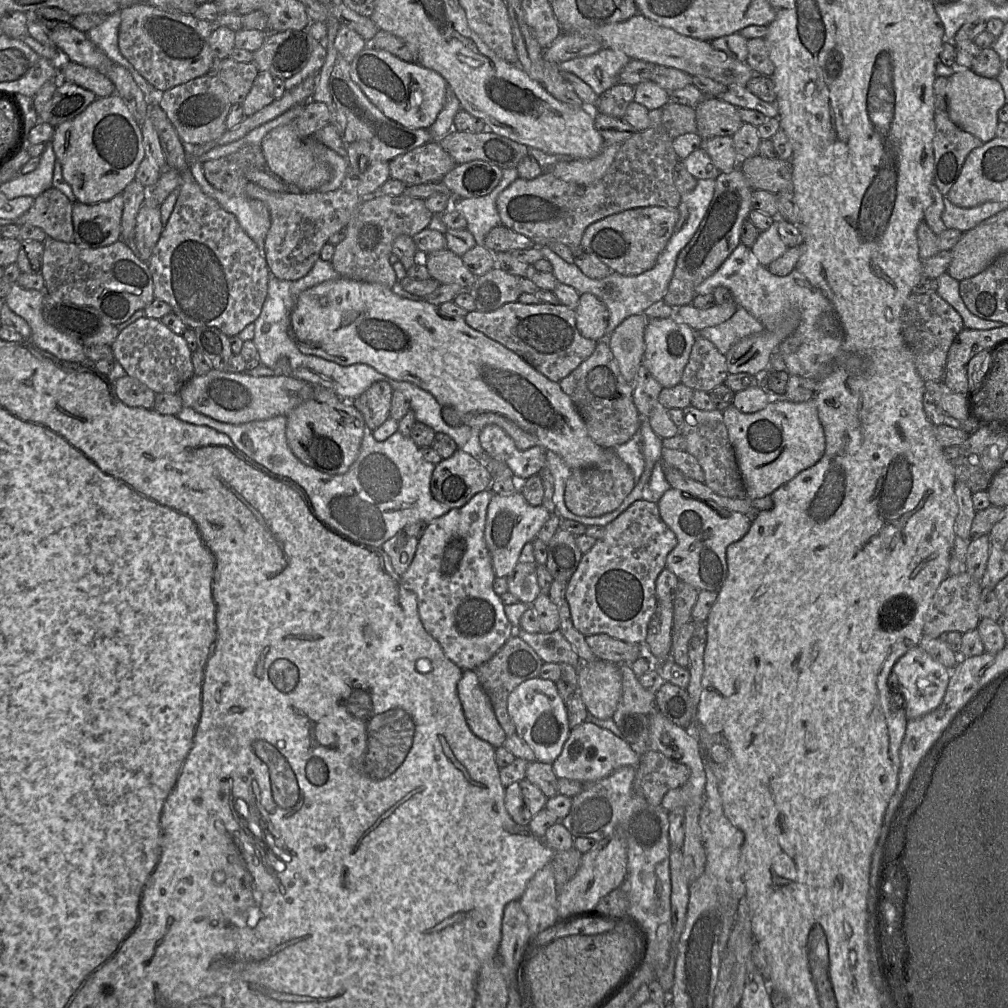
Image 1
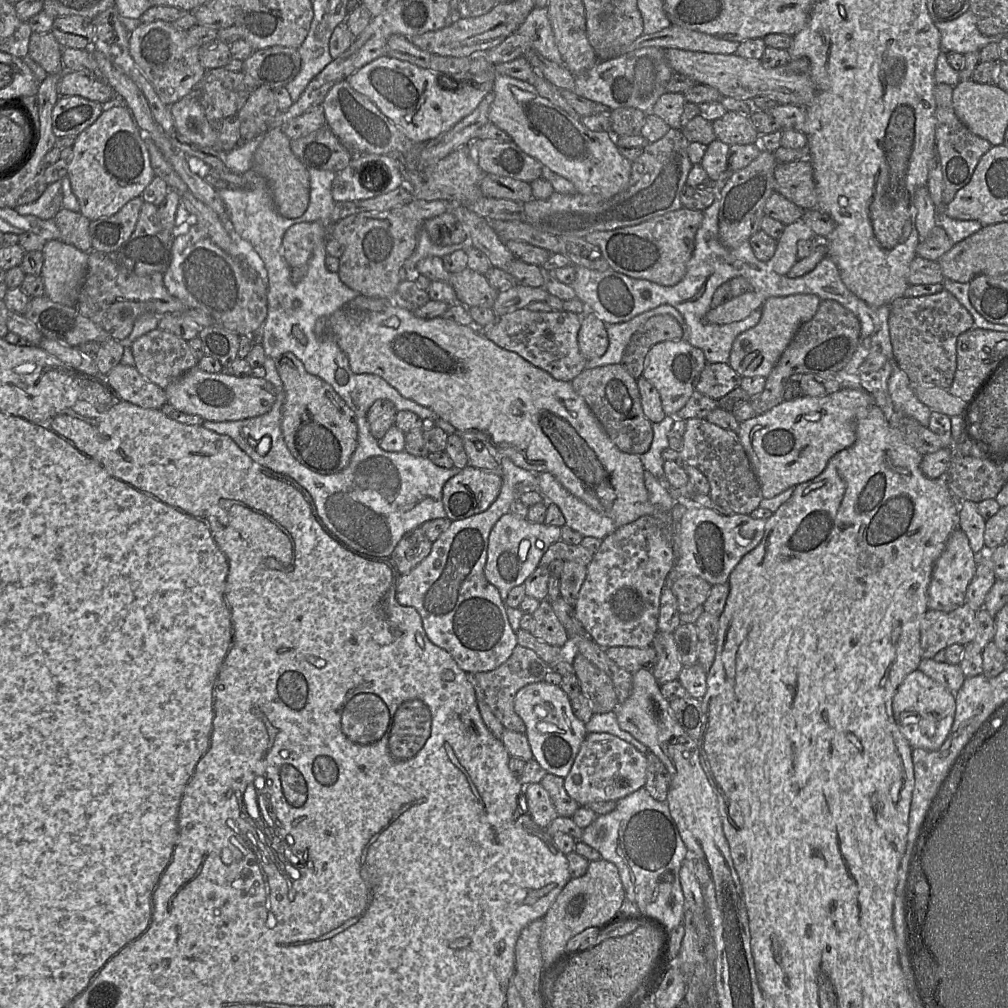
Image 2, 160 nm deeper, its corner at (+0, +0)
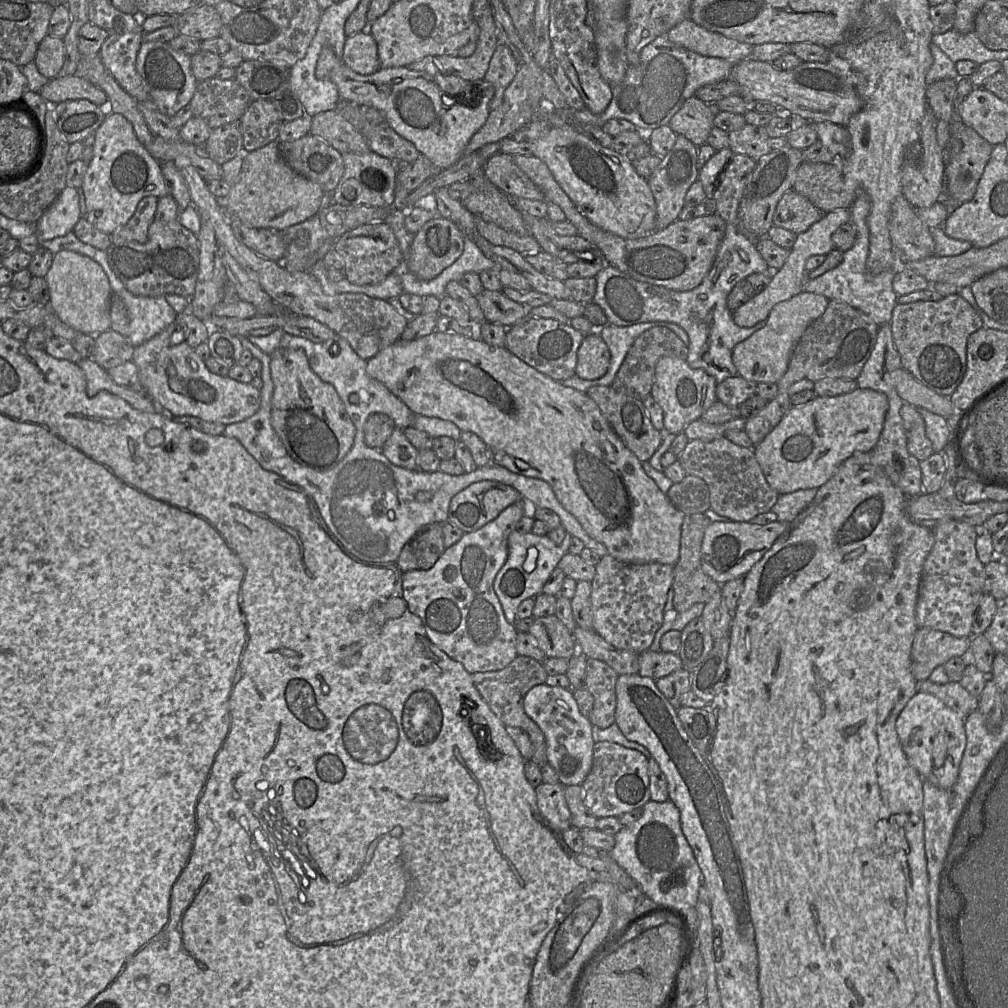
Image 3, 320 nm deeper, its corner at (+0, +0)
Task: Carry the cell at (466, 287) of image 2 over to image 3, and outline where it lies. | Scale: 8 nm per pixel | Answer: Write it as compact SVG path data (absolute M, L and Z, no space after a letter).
M484 289L475 297L486 321L501 324L507 329L530 316L527 307L509 299L501 291Z

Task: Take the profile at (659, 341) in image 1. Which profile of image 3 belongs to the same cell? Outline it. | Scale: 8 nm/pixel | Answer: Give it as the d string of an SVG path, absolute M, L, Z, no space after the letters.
M661 357L655 367L651 395L663 410L664 428L672 434L679 434L717 400L716 379L702 369L692 368L686 360L677 357Z

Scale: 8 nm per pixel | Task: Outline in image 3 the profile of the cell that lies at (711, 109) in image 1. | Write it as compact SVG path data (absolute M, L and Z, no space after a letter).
M747 123L741 129L728 132L729 148L734 154L743 154L758 161L762 156L771 152L768 144L769 136L764 126Z

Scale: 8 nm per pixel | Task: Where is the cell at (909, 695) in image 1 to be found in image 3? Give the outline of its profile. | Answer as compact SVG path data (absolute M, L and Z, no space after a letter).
M918 691L899 713L896 732L909 763L917 770L922 780L945 789L956 783L966 746L963 716L935 695Z

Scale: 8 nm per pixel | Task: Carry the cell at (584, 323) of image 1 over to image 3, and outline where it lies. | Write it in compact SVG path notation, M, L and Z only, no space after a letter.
M599 329L584 336L577 352L575 375L585 380L603 377L610 367L610 351Z

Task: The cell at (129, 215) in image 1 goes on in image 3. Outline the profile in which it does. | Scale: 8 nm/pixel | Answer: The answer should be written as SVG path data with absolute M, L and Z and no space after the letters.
M154 219L146 242L112 243L106 250L108 264L125 288L136 296L157 297L176 294L191 299L199 274L197 236L178 220Z

